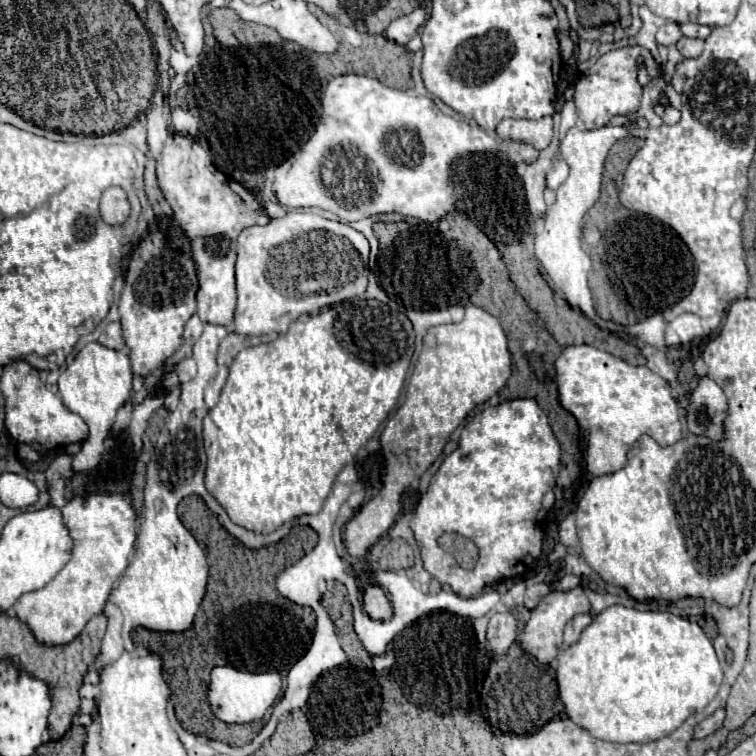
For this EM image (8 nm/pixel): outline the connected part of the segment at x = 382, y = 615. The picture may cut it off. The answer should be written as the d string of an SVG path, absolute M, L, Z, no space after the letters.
M366 586L364 590L364 610L368 612L370 618L376 620L388 620L392 616L392 606L390 600L386 598L384 590L380 586Z

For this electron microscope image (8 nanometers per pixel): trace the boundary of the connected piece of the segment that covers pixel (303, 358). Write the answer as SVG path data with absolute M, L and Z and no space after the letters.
M358 300L358 314L354 316L352 310L346 310L346 306L330 308L326 312L320 312L318 316L312 316L308 320L296 320L290 324L286 334L280 334L270 344L260 344L252 348L244 348L230 366L230 376L226 380L226 386L220 394L218 404L208 412L204 418L204 450L208 456L206 462L206 476L204 484L206 490L216 498L216 502L228 512L230 520L250 532L256 534L270 534L282 524L304 516L304 514L318 514L334 486L334 478L338 472L350 464L356 458L356 452L376 434L378 426L388 418L390 410L396 406L398 396L404 386L406 368L410 366L410 358L414 354L414 330L406 314L392 312L388 304L382 304L378 300Z

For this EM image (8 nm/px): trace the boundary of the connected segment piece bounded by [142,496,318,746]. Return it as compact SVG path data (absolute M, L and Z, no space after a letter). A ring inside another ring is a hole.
M198 496L182 500L178 506L178 514L192 532L192 536L198 540L200 548L206 550L210 568L208 590L196 614L194 630L190 628L180 634L160 634L144 630L142 634L150 636L148 648L156 652L164 662L164 680L170 686L176 718L182 728L192 734L222 740L232 746L244 746L248 744L248 728L232 728L212 714L206 696L208 674L212 672L212 666L224 664L248 672L288 672L308 652L312 644L312 628L306 624L304 608L298 604L286 604L286 600L278 594L275 581L284 568L304 556L304 550L308 553L316 546L318 535L309 526L296 525L288 538L284 538L280 544L252 554L252 550L242 546L218 524L216 516ZM254 588L262 588L262 592L254 592Z

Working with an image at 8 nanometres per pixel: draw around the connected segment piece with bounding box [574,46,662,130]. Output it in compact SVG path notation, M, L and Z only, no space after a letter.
M626 46L626 48L616 48L604 56L598 58L598 62L576 82L574 90L574 104L576 112L580 116L580 122L584 128L600 128L606 126L608 120L616 114L630 114L636 112L640 106L640 84L636 80L638 74L638 58L644 60L644 66L650 76L662 74L660 66L654 62L650 52L642 46Z

